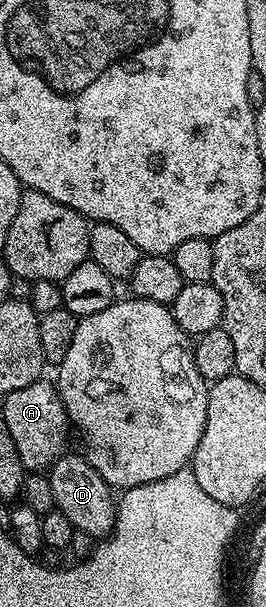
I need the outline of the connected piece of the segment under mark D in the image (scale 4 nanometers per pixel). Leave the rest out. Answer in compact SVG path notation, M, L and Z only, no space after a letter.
M73 450L58 457L48 469L52 498L56 511L64 514L74 528L75 533L93 538L106 538L114 530L114 519L118 513L116 496L108 482L96 474L96 470L86 460L85 455L78 456Z

